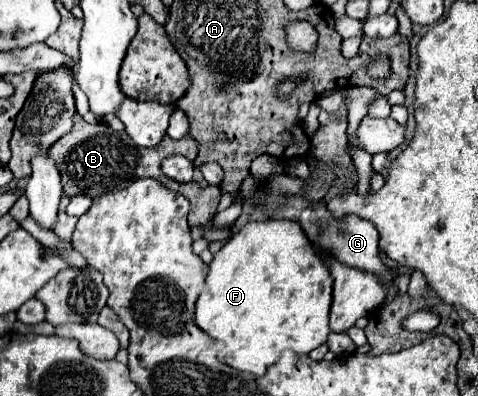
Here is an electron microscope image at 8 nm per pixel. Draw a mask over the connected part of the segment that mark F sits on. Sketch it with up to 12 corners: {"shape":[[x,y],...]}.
{"shape":[[293,220],[247,222],[197,300],[263,376],[327,342],[333,276]]}

